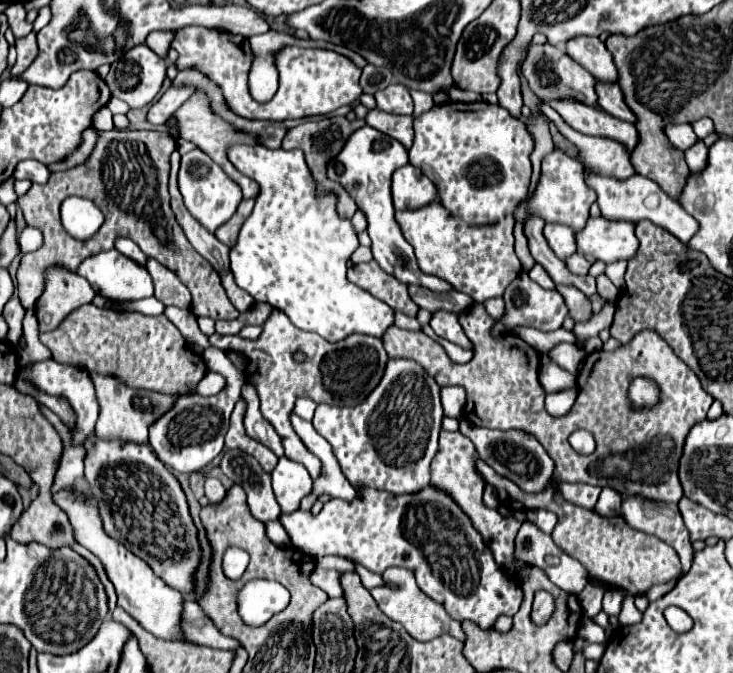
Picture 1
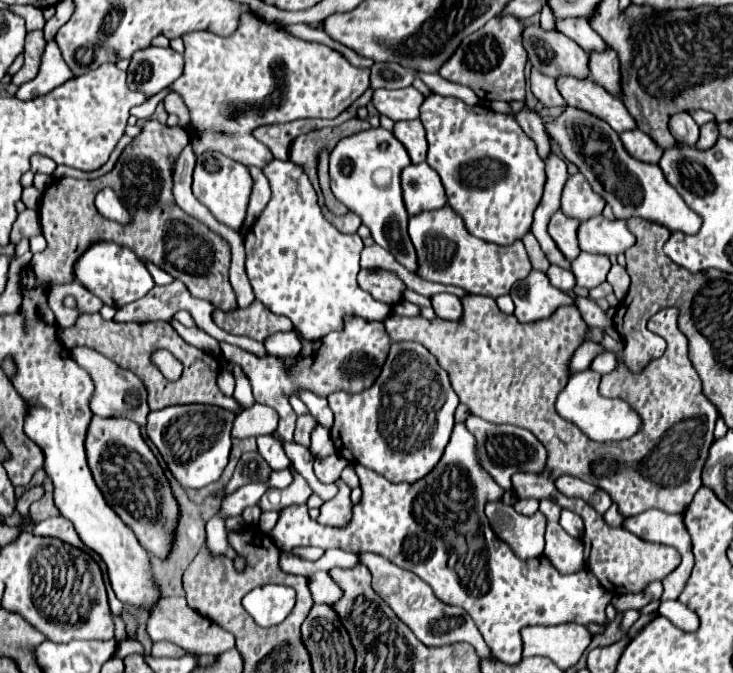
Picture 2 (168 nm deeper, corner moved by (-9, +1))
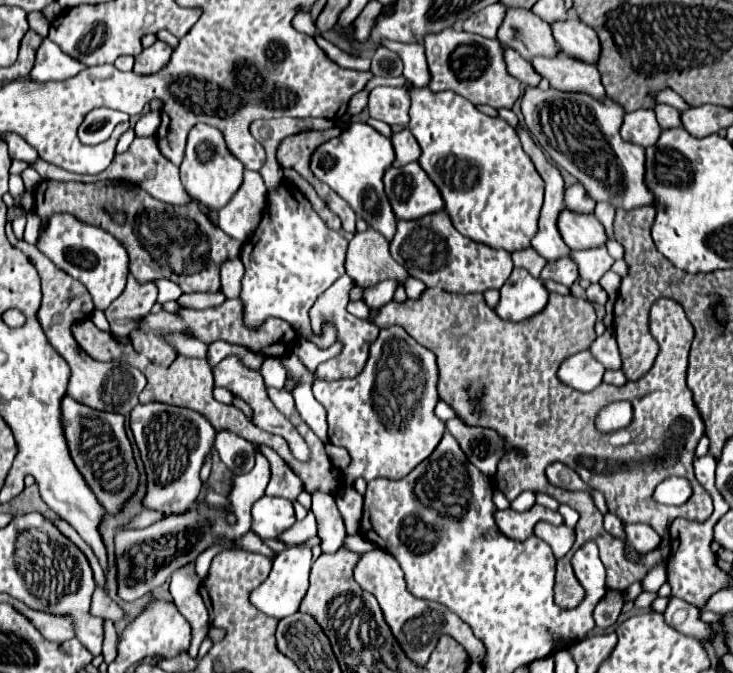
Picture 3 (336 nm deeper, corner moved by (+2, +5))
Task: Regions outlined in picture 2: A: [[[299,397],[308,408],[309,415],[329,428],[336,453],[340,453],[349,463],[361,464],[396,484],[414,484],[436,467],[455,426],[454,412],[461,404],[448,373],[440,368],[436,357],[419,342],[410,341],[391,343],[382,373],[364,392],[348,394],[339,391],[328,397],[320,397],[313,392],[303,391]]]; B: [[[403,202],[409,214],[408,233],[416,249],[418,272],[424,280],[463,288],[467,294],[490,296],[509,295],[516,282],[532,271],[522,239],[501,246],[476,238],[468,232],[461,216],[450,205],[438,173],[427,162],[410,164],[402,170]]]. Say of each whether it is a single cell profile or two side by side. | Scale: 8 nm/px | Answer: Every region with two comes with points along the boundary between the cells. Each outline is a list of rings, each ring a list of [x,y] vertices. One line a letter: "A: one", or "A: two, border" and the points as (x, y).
A: two, border (327, 397), (327, 404), (333, 415), (330, 428)
B: two, border (446, 205), (436, 209), (427, 209), (409, 217)

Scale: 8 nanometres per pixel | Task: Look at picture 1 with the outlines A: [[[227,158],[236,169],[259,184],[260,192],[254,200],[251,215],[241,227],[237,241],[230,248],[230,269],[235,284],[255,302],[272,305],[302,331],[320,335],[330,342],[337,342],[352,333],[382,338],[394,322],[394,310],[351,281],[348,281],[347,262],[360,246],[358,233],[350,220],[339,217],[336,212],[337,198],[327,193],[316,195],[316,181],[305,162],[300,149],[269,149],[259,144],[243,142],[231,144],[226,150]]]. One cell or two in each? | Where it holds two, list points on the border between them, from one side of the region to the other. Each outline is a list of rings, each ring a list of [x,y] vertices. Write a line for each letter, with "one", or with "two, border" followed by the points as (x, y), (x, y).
A: one

